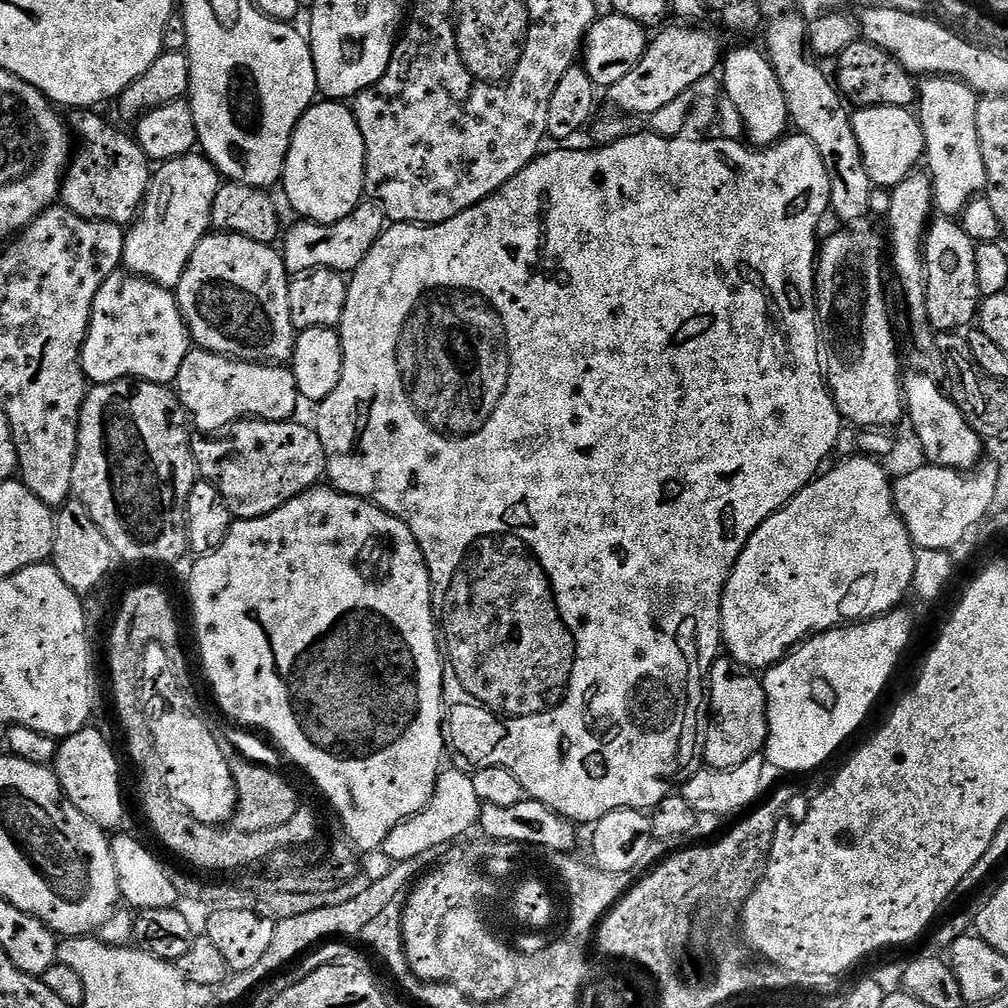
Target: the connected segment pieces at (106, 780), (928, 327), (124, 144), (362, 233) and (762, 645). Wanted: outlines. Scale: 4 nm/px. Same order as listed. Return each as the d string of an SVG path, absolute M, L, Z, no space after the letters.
M95 726L83 728L59 741L54 771L68 800L98 827L116 830L124 820L124 792L120 789L120 764L116 752Z
M913 174L891 189L891 194L892 201L886 217L886 223L892 227L890 264L892 256L896 276L900 279L900 288L904 291L904 300L908 303L908 316L912 319L912 336L916 339L916 348L924 356L933 355L936 352L937 333L928 320L928 307L926 306L928 275L924 269L924 238L934 216L932 181L927 175Z
M96 110L71 113L70 132L78 141L78 147L64 173L58 200L63 207L78 214L78 218L128 226L140 214L140 207L152 185L154 168L135 135L119 132L98 113Z
M361 202L349 216L333 224L296 223L300 224L294 225L289 232L287 229L282 240L282 255L289 273L303 274L326 268L341 274L351 274L363 262L366 254L370 254L376 239L384 232L386 217L379 204Z
M859 454L853 456L853 460L846 461L841 468L817 475L816 479L805 486L785 508L780 508L770 518L766 518L766 522L762 522L762 526L758 526L758 530L748 539L747 546L738 558L728 579L728 585L724 588L724 598L720 607L720 635L722 644L728 647L727 655L742 667L749 670L767 670L772 665L780 663L789 652L813 634L841 627L845 622L875 620L878 616L884 616L887 612L899 609L903 605L900 603L903 602L904 595L908 596L913 591L917 547L912 543L912 536L896 508L893 477L888 477L888 472L880 465L883 463L879 459Z

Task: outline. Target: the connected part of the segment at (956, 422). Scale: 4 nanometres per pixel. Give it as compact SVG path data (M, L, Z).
M905 375L903 382L906 420L912 423L921 450L932 459L929 461L937 468L952 468L956 472L975 469L985 459L985 439L966 422L951 395L945 389L943 392L932 376Z

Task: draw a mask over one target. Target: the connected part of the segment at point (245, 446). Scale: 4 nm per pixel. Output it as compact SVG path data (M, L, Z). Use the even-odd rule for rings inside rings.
M251 418L239 420L237 424L232 425L227 434L219 438L204 438L201 444L195 445L194 455L199 475L209 480L218 489L235 519L262 518L321 483L326 469L324 447L320 436L316 433L315 427L308 425L307 428L304 424L296 423L292 420L254 420Z

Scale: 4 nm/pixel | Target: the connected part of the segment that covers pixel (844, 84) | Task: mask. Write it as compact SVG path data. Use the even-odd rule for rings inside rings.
M867 42L851 44L835 61L836 76L834 72L834 83L840 90L841 96L849 105L861 108L881 108L882 106L894 106L895 108L911 109L918 100L918 84L912 73L907 72L898 61L886 50Z

